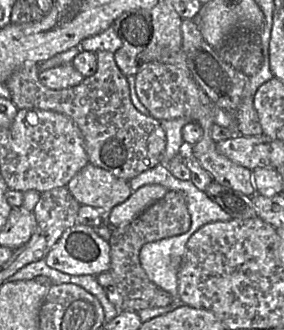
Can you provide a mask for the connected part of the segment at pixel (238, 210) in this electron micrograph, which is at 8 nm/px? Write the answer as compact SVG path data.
M212 181L205 194L218 204L231 219L246 220L257 217L252 199L241 192Z

